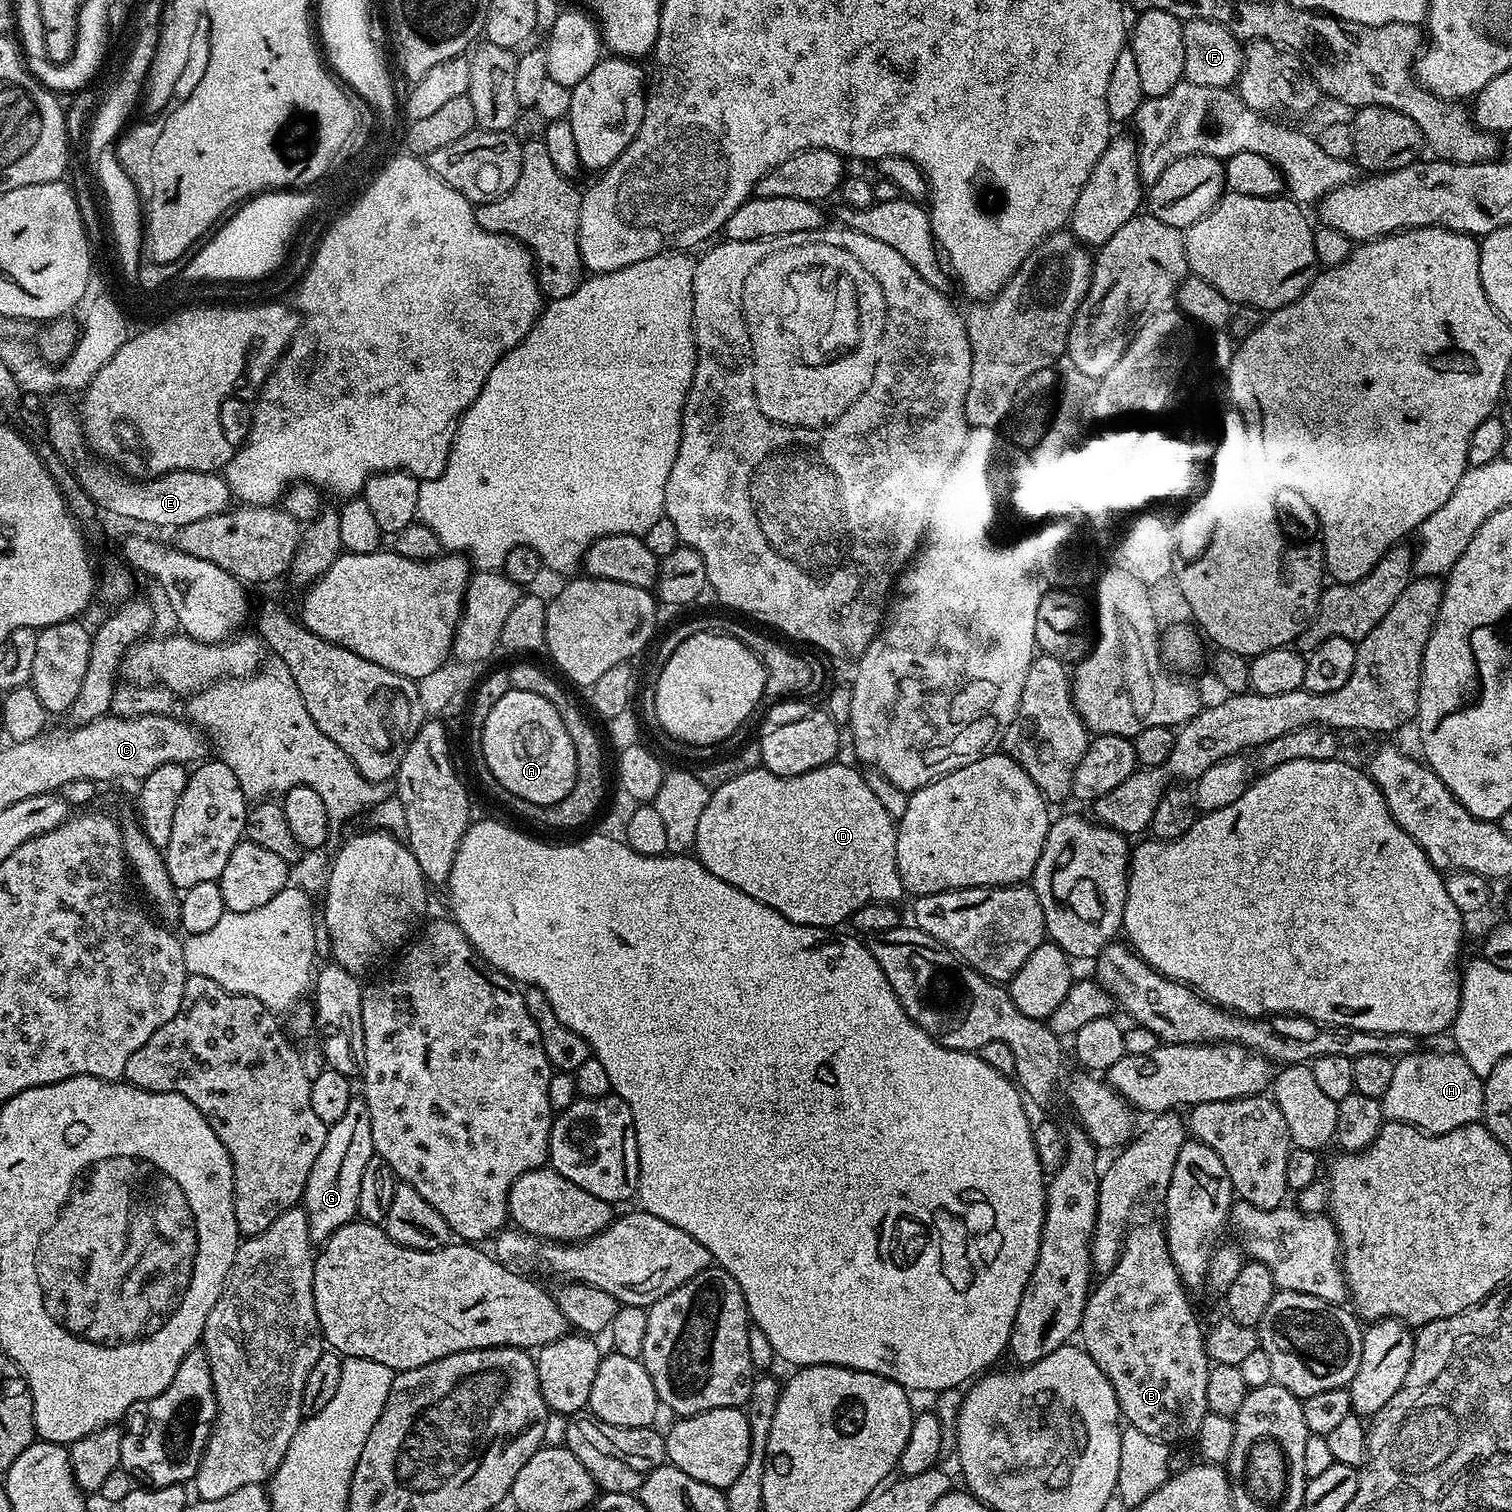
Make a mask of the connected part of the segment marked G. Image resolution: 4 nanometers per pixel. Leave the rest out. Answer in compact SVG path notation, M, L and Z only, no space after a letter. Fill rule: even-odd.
M354 1098L350 1106L346 1106L346 1114L328 1125L326 1146L322 1146L322 1154L314 1161L304 1187L302 1207L308 1216L310 1238L314 1242L328 1240L334 1230L357 1219L358 1186L362 1182L362 1170L366 1170L366 1162L370 1162L373 1154L368 1104L363 1098Z

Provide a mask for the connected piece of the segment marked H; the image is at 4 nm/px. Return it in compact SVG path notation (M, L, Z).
M1417 1050L1396 1060L1394 1079L1390 1082L1390 1090L1382 1097L1384 1114L1388 1120L1397 1120L1434 1136L1441 1136L1450 1130L1458 1130L1467 1124L1475 1124L1484 1114L1484 1082L1478 1074L1474 1074L1467 1062L1455 1051L1423 1052Z

